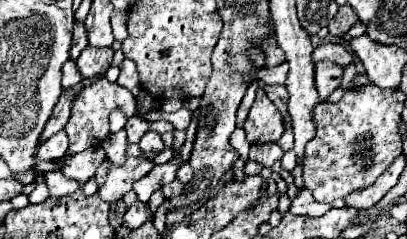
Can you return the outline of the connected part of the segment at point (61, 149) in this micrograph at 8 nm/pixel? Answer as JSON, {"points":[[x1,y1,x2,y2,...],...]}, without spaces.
{"points":[[59,131,55,133,53,137,49,137,37,151,37,159,43,159,43,161,59,161,65,151,69,147,69,139,65,135,65,131]]}

